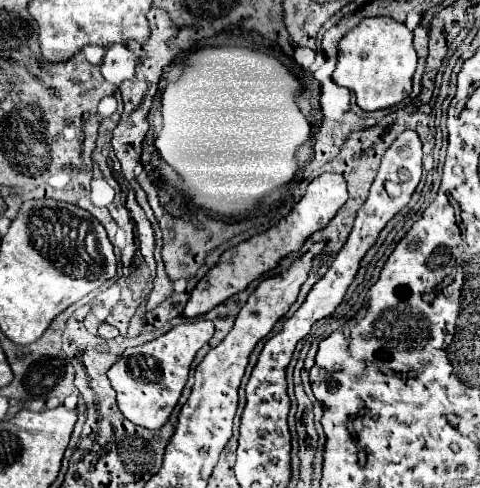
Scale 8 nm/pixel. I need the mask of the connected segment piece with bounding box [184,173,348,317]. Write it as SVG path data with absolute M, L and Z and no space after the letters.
M322 173L318 175L310 185L306 195L294 205L294 209L278 221L278 225L270 227L268 231L262 231L248 241L238 243L236 247L228 247L218 263L206 271L206 275L196 283L186 307L184 315L186 317L198 317L214 309L216 305L224 303L228 297L244 291L250 281L260 277L262 273L274 269L278 261L302 247L302 243L318 229L326 227L326 223L336 215L336 211L346 203L348 191L346 191L346 179L338 173Z

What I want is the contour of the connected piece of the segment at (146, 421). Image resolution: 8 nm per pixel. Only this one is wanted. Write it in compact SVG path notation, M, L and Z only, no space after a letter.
M200 319L176 325L154 341L126 349L122 353L122 359L118 359L108 369L108 379L118 395L118 407L122 415L140 427L160 429L168 421L172 409L180 399L194 355L212 339L212 335L214 323Z

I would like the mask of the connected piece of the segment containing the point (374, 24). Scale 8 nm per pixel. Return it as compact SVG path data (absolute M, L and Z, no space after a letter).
M370 17L370 19L362 19L358 27L354 27L350 33L346 33L340 39L338 65L332 73L332 79L336 85L350 89L356 95L358 105L364 111L378 111L378 109L392 107L410 95L412 75L416 71L416 61L418 61L418 57L416 57L416 51L412 47L412 31L404 23L398 23L390 17Z

